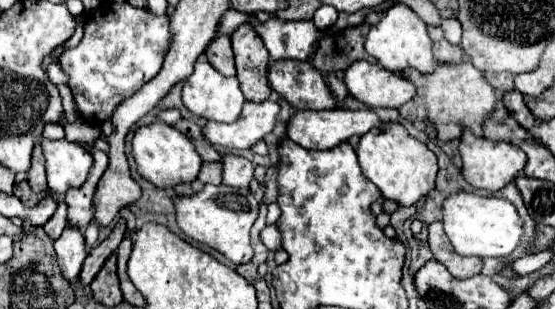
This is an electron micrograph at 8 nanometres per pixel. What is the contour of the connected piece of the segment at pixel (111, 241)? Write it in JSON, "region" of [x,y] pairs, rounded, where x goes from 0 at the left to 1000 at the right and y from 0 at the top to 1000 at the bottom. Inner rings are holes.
{"region":[[[213,712],[213,725],[202,744],[202,757],[184,790],[177,790],[173,803],[166,803],[159,816],[159,835],[155,835],[155,848],[148,861],[148,880],[144,880],[144,919],[148,926],[159,926],[169,906],[169,893],[180,880],[180,867],[198,835],[198,822],[209,816],[209,803],[220,783],[223,757],[227,757],[227,718],[223,712]]]}

